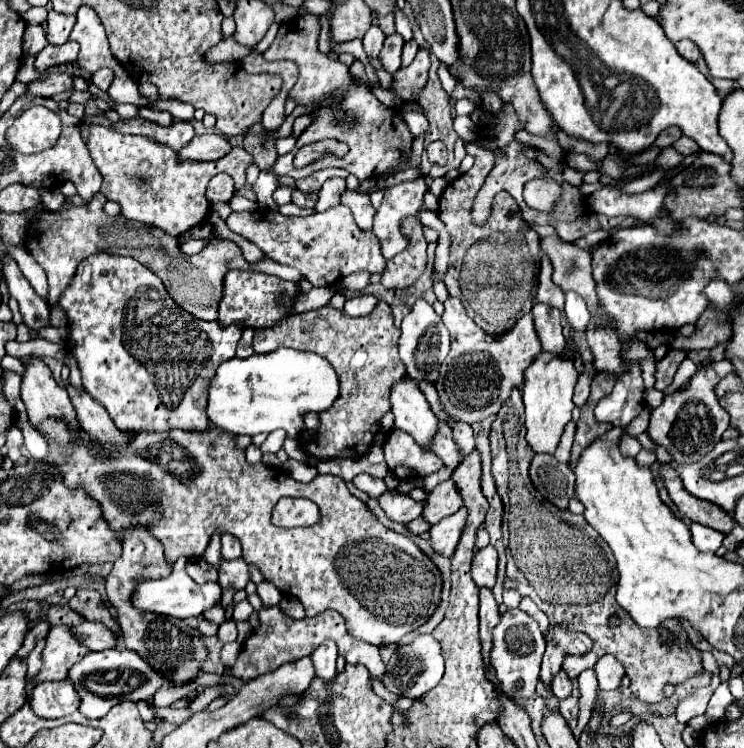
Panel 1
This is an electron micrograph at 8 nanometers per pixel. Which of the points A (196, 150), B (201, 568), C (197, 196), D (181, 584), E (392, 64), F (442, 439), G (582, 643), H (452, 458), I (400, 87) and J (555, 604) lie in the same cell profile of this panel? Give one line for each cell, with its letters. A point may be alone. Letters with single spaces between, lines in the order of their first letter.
A
B
C
D
E
F H
G
I
J

